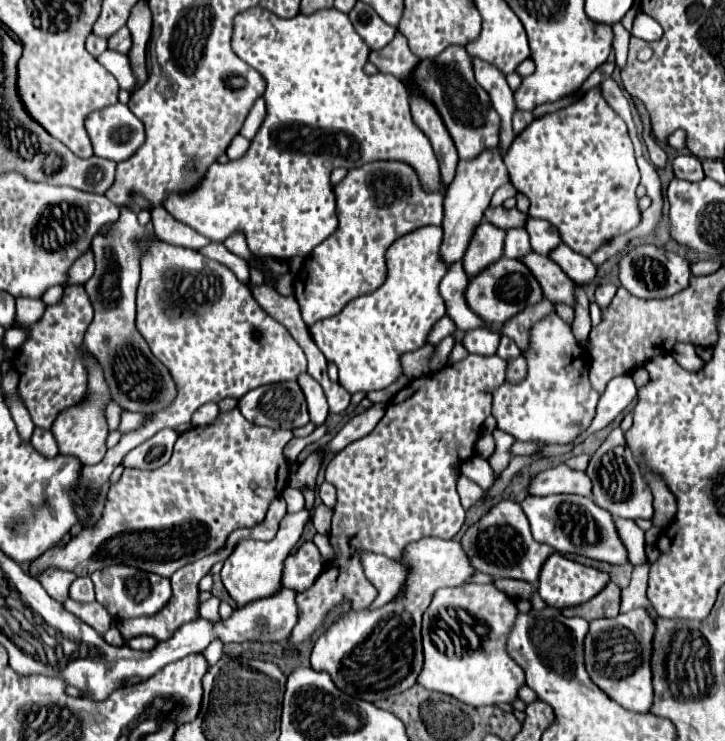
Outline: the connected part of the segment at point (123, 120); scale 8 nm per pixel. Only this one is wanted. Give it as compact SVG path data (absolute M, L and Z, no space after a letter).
M114 104L104 110L96 110L86 120L86 130L94 146L94 154L122 162L136 154L136 148L144 144L144 126L130 112L126 104Z

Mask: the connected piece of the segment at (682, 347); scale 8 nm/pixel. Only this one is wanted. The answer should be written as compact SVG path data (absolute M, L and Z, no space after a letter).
M676 344L674 350L674 360L690 372L698 372L704 366L704 360L696 354L696 348L692 344Z

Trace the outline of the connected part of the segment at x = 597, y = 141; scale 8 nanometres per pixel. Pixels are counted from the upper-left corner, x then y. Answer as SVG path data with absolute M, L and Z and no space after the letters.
M592 88L578 102L536 118L512 142L504 164L512 186L530 200L530 216L548 220L558 228L566 246L582 256L592 256L612 238L636 228L642 220L636 188L640 184L640 170L634 158L634 146L628 136L624 120L604 102L598 88Z

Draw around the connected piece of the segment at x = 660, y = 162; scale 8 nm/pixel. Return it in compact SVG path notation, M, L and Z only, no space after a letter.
M650 138L652 142L648 142L648 154L650 154L650 162L656 166L656 168L664 168L668 164L668 156L666 152L660 148L660 144L656 144L654 138Z

